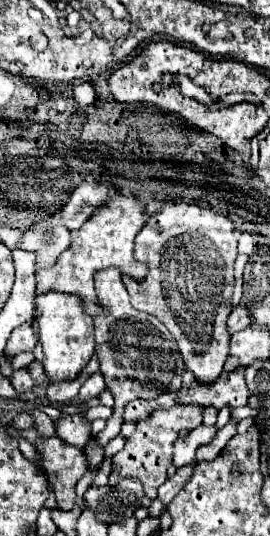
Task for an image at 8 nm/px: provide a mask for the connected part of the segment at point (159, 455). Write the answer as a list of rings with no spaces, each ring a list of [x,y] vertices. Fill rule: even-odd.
[[[182,404],[172,408],[156,408],[146,420],[138,422],[134,434],[126,440],[122,452],[112,458],[112,474],[108,484],[118,484],[124,478],[136,478],[142,482],[148,498],[158,496],[158,486],[166,482],[166,470],[172,464],[172,446],[178,438],[180,430],[192,430],[202,424],[202,406],[198,404]]]

